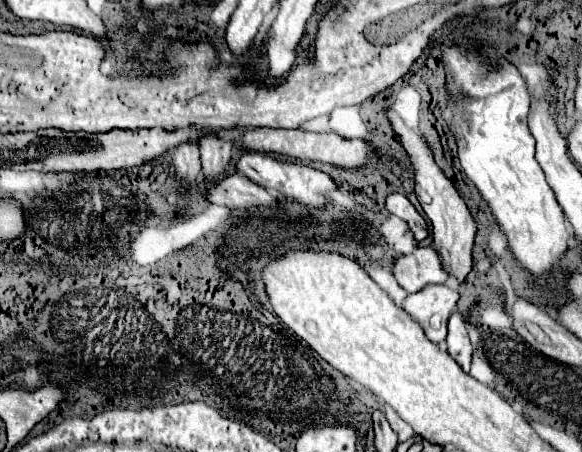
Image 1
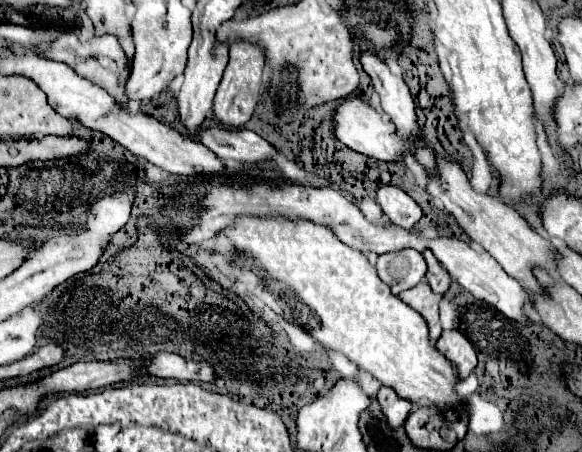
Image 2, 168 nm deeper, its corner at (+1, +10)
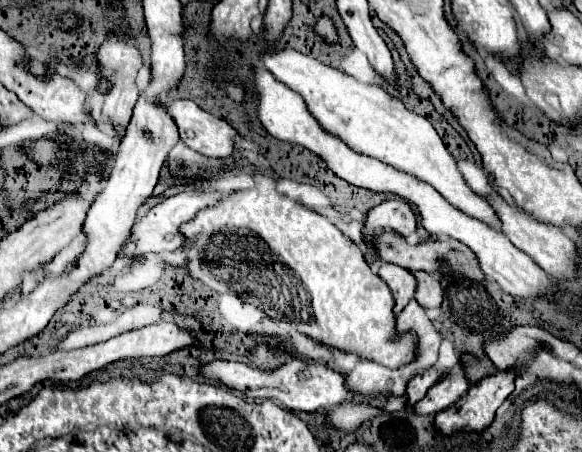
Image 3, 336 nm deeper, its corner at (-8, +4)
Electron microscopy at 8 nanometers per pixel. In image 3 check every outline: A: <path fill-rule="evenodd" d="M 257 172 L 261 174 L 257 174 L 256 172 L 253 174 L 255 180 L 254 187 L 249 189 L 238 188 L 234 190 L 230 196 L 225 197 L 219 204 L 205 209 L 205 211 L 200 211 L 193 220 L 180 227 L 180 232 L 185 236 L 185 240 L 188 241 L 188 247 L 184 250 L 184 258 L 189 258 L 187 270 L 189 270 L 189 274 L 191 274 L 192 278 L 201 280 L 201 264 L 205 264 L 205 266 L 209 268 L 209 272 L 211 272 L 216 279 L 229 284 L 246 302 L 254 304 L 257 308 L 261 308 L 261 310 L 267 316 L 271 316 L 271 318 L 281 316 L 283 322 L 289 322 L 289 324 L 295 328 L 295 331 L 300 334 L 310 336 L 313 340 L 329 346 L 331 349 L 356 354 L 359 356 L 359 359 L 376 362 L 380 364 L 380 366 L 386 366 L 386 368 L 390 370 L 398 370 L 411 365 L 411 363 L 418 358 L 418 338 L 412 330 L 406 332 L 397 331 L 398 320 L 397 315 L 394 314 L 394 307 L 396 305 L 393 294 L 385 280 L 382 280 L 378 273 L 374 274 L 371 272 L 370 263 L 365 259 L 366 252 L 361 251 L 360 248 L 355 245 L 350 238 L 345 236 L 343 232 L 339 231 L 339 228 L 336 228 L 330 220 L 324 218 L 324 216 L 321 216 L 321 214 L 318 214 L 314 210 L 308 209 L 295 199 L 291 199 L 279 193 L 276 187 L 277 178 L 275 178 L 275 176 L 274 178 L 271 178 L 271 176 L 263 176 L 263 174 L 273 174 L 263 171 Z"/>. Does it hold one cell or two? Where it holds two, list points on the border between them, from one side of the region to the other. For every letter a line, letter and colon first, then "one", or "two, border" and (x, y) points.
A: one

